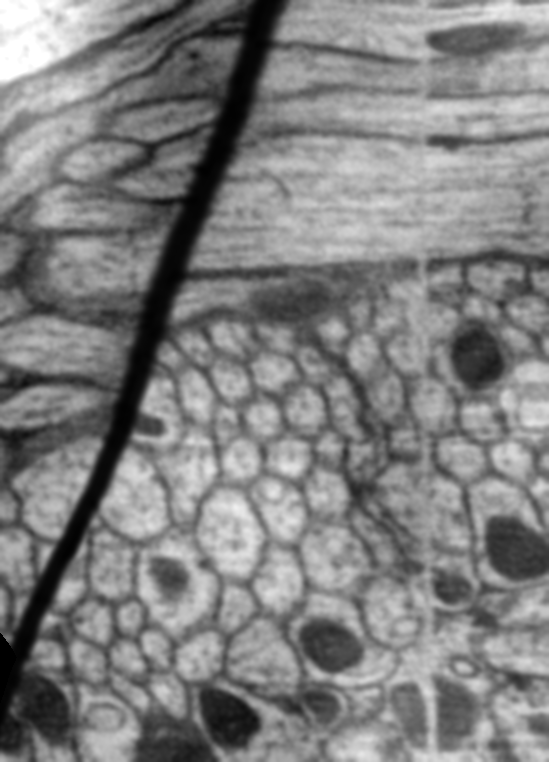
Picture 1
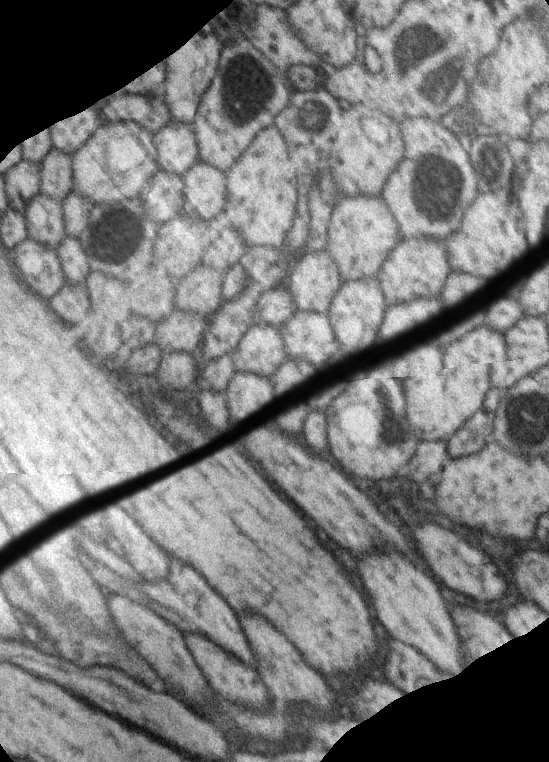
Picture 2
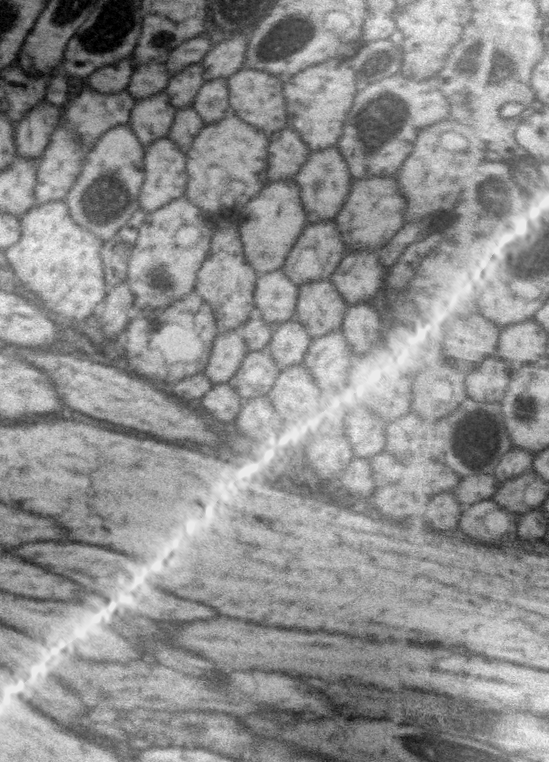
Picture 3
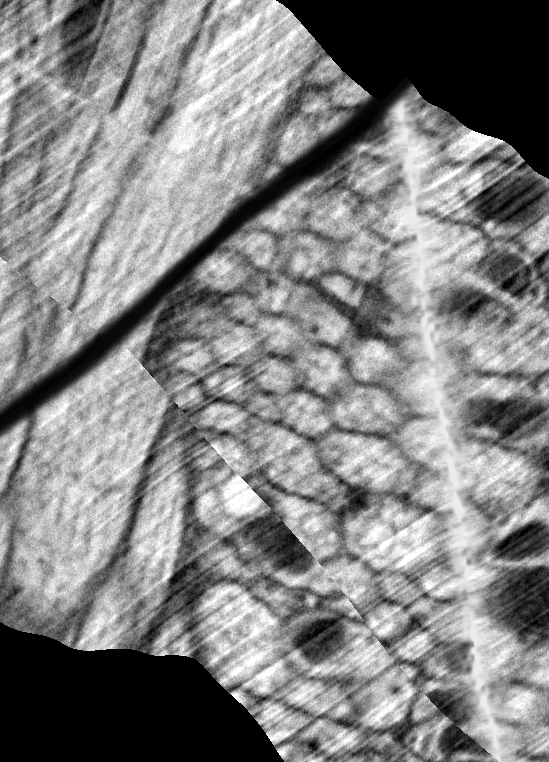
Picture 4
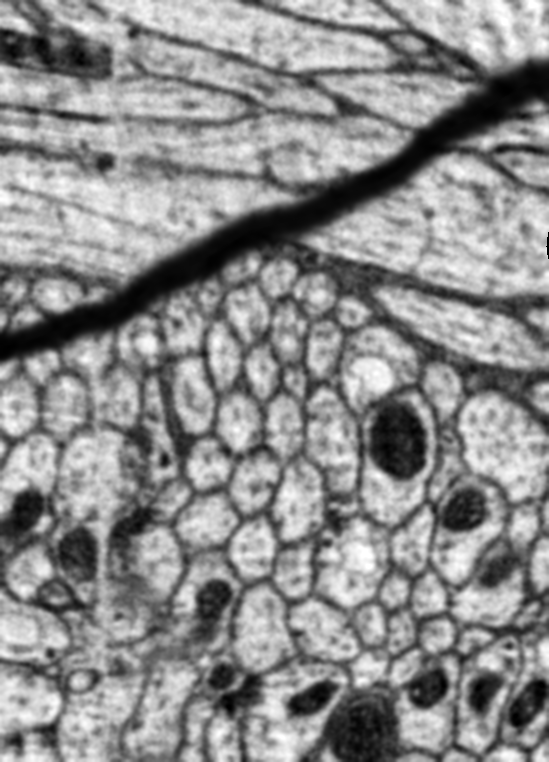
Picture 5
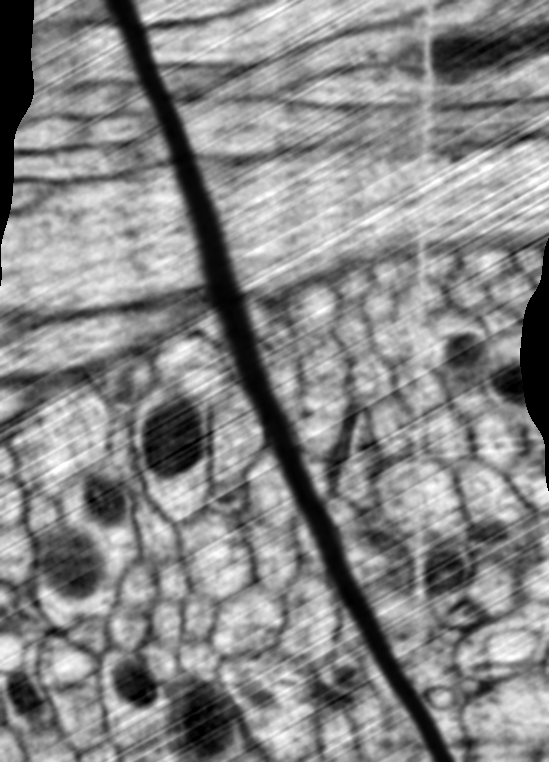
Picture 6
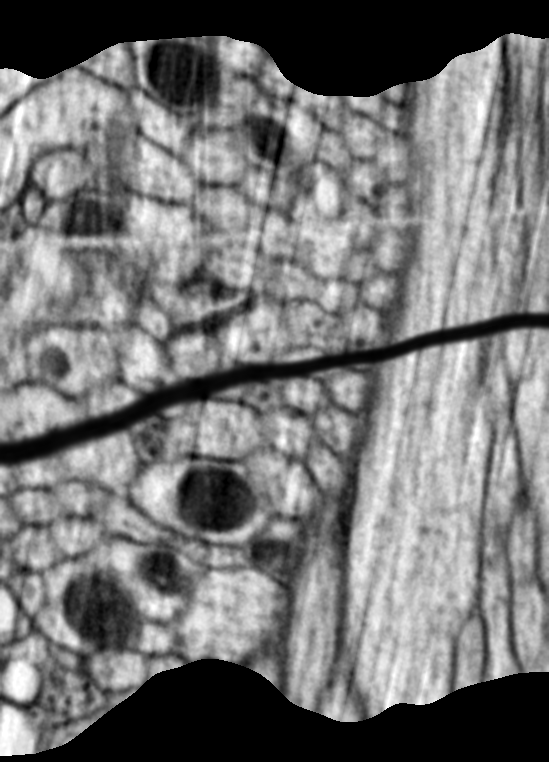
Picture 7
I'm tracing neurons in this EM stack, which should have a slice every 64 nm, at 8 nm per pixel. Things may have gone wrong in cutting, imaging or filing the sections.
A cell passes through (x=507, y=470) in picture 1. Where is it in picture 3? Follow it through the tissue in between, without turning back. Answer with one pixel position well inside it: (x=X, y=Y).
(x=521, y=345)

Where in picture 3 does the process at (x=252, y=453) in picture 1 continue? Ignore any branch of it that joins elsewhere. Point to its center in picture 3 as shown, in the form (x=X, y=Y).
(x=277, y=295)

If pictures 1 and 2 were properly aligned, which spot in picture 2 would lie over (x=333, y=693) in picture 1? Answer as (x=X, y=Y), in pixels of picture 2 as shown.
(x=476, y=156)

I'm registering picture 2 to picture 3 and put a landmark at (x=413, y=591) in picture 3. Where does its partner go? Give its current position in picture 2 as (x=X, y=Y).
(x=13, y=374)

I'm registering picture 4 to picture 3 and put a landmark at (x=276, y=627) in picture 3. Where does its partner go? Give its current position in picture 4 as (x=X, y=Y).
(x=91, y=253)

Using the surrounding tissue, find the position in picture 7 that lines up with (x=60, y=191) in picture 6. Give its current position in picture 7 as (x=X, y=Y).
(x=470, y=594)

